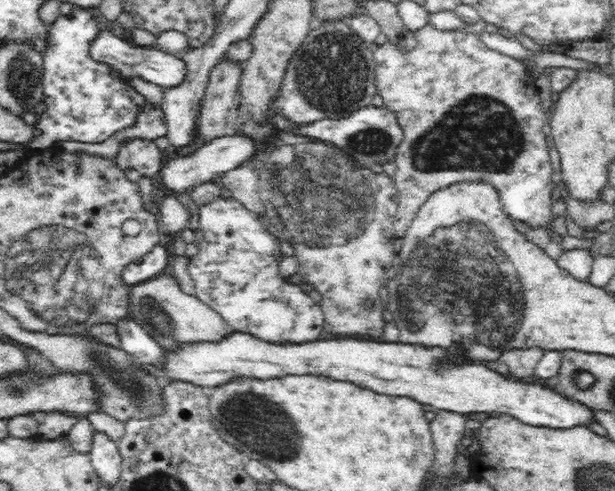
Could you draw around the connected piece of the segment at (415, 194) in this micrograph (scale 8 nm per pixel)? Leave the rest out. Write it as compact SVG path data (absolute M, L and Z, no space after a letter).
M427 24L423 25L421 29L413 32L413 37L417 40L417 45L408 50L407 48L401 48L401 46L397 46L397 44L388 40L372 51L373 59L375 60L374 74L376 94L383 98L383 106L393 112L398 125L402 127L402 140L397 146L394 155L396 173L393 179L398 193L398 210L394 219L396 236L405 237L407 230L413 219L415 219L420 207L434 191L449 187L449 184L461 183L461 181L483 179L485 181L490 181L490 183L499 190L499 198L501 198L501 204L503 204L503 211L507 212L511 218L527 223L529 227L545 226L545 228L549 230L549 235L551 235L553 243L566 243L568 239L557 234L557 232L549 226L549 221L554 217L551 211L551 191L553 191L551 177L553 177L553 173L555 173L555 168L553 169L553 160L551 160L551 157L549 156L549 146L551 146L551 143L547 141L550 137L546 124L550 112L545 109L545 103L541 101L541 90L535 85L535 78L531 77L531 71L525 67L525 63L522 61L517 61L508 55L503 55L498 51L489 49L477 34L466 33L463 29L455 28L446 30L435 28L430 24Z

